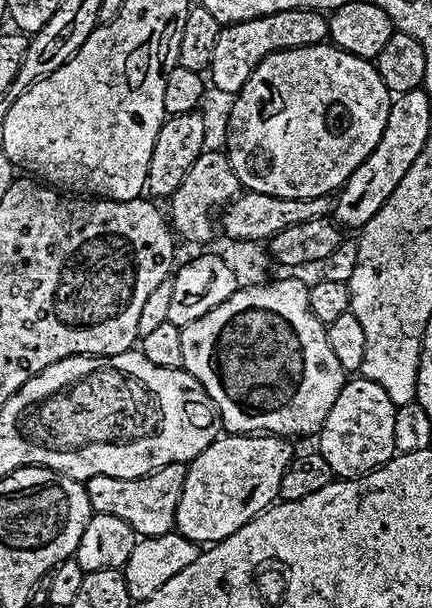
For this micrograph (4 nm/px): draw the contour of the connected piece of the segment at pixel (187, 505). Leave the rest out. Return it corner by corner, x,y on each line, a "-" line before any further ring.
253,433
221,434
187,464
181,499
177,503
175,530
201,545
221,543
242,525
277,502
282,477
294,457
287,438

